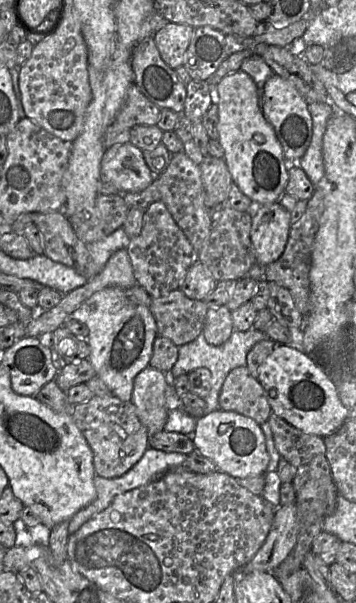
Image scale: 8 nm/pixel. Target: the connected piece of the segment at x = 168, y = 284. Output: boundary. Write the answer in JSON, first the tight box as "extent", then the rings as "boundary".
{"extent":[127,200,199,298],"boundary":[[[161,200],[146,209],[141,232],[131,238],[127,251],[137,284],[151,298],[166,296],[180,289],[189,268],[199,261],[199,252],[193,248]]]}

